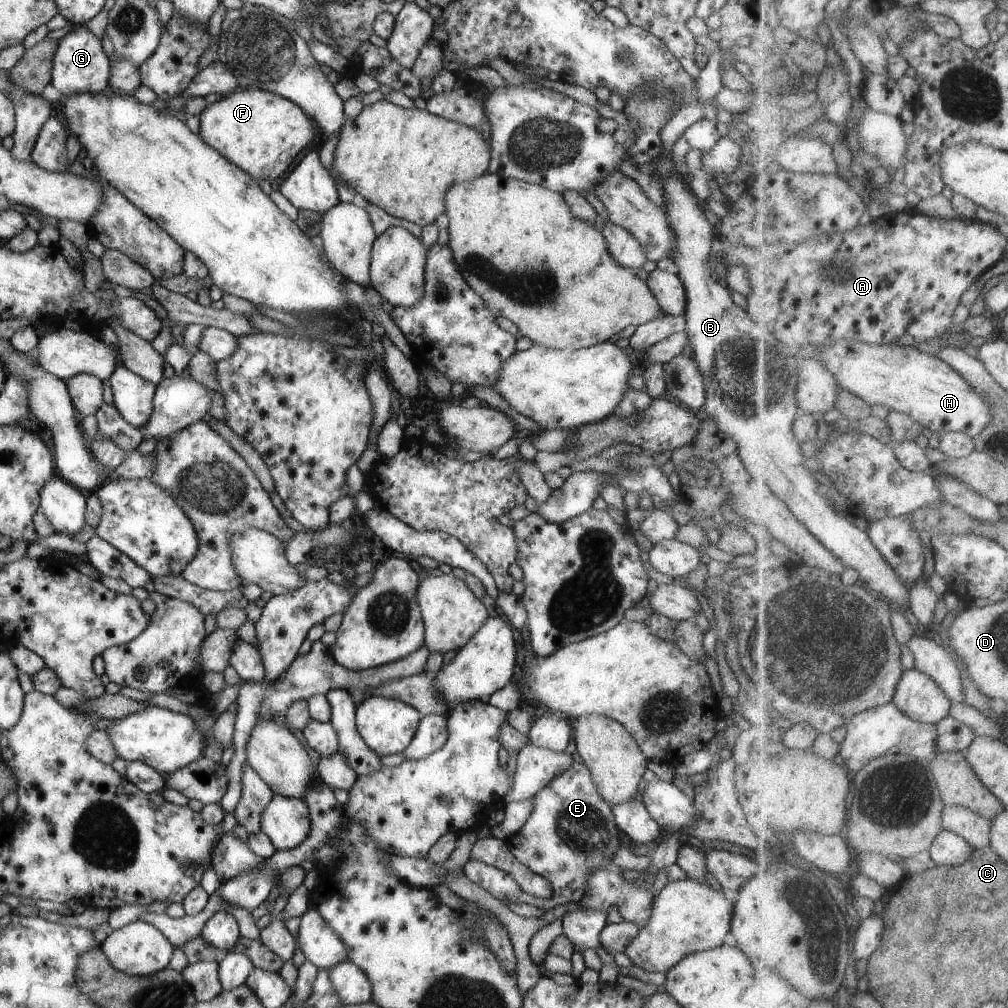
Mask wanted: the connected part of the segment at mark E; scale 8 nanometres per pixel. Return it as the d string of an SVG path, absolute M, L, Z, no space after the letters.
M575 757L573 765L569 769L547 782L537 793L531 796L530 800L532 801L533 809L524 826L514 836L507 838L505 841L509 851L518 862L534 871L534 874L550 882L552 894L546 898L538 898L528 894L520 888L516 879L510 874L474 859L469 859L466 862L463 873L468 877L467 880L476 882L478 886L488 890L492 896L500 899L504 904L506 901L518 901L519 903L528 903L533 907L548 911L555 906L560 906L560 904L579 902L585 895L587 878L591 875L591 872L597 869L604 861L612 859L618 849L619 841L621 840L619 838L620 830L612 816L611 806L598 792L588 767L577 757Z

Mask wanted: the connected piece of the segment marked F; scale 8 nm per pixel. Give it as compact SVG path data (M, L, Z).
M238 88L209 104L198 120L202 140L257 183L286 174L292 161L314 138L314 124L296 103L262 89Z

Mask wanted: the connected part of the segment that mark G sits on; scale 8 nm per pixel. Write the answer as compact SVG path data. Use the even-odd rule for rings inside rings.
M78 25L57 42L50 80L62 95L102 93L104 89L109 88L110 71L109 57L102 49L102 40L86 25Z

